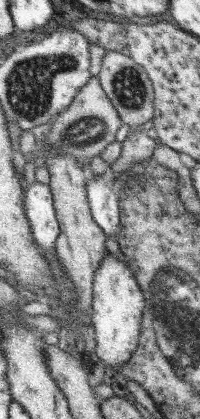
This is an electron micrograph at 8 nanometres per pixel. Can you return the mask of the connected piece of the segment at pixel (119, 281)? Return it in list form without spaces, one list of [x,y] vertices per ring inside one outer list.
[[[109,252],[95,276],[93,290],[94,310],[91,314],[91,322],[97,343],[95,352],[104,364],[118,369],[133,358],[134,351],[140,344],[147,298],[142,293],[133,268],[130,265],[126,266],[122,260],[118,260]]]

